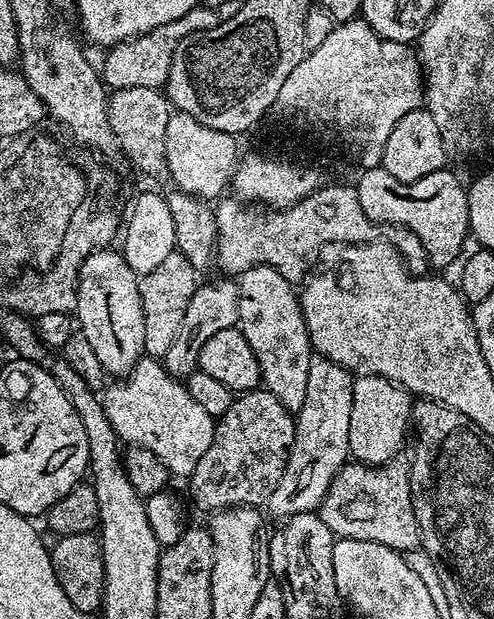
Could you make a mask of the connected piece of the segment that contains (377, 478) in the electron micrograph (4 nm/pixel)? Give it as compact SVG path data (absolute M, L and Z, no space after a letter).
M349 461L334 476L319 508L322 524L337 539L370 540L391 550L407 552L420 546L420 529L414 516L410 496L408 462L387 462L384 466L366 466Z

